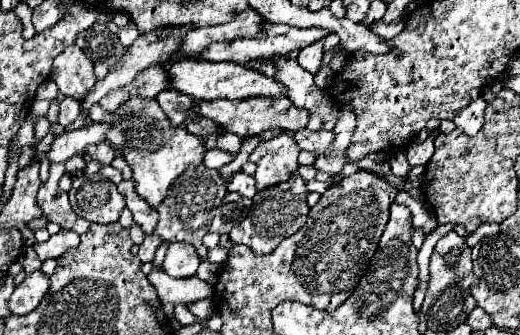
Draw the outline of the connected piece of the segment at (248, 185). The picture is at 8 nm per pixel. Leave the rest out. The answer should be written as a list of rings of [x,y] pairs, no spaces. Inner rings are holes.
[[[236,173],[232,175],[232,179],[228,181],[228,191],[236,191],[240,193],[242,197],[248,197],[252,199],[256,195],[256,181],[254,177],[246,175],[246,173]]]

